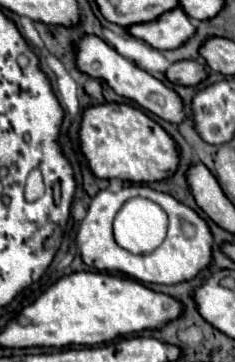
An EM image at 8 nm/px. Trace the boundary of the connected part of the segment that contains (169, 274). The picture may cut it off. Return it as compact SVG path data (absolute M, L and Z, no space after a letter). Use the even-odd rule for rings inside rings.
M125 186L119 192L101 190L93 198L93 202L87 210L87 216L79 226L77 248L81 252L83 262L89 268L97 268L99 272L121 272L139 282L149 282L149 284L179 284L179 282L193 280L197 276L197 272L209 268L213 262L213 234L211 234L209 224L189 206L185 206L179 200L175 200L173 196L157 192L149 186ZM133 196L149 198L149 200L157 202L159 206L163 206L163 210L169 214L169 232L167 232L165 242L147 256L131 254L131 252L119 248L117 242L113 240L113 230L111 230L113 214L117 214L117 210Z

